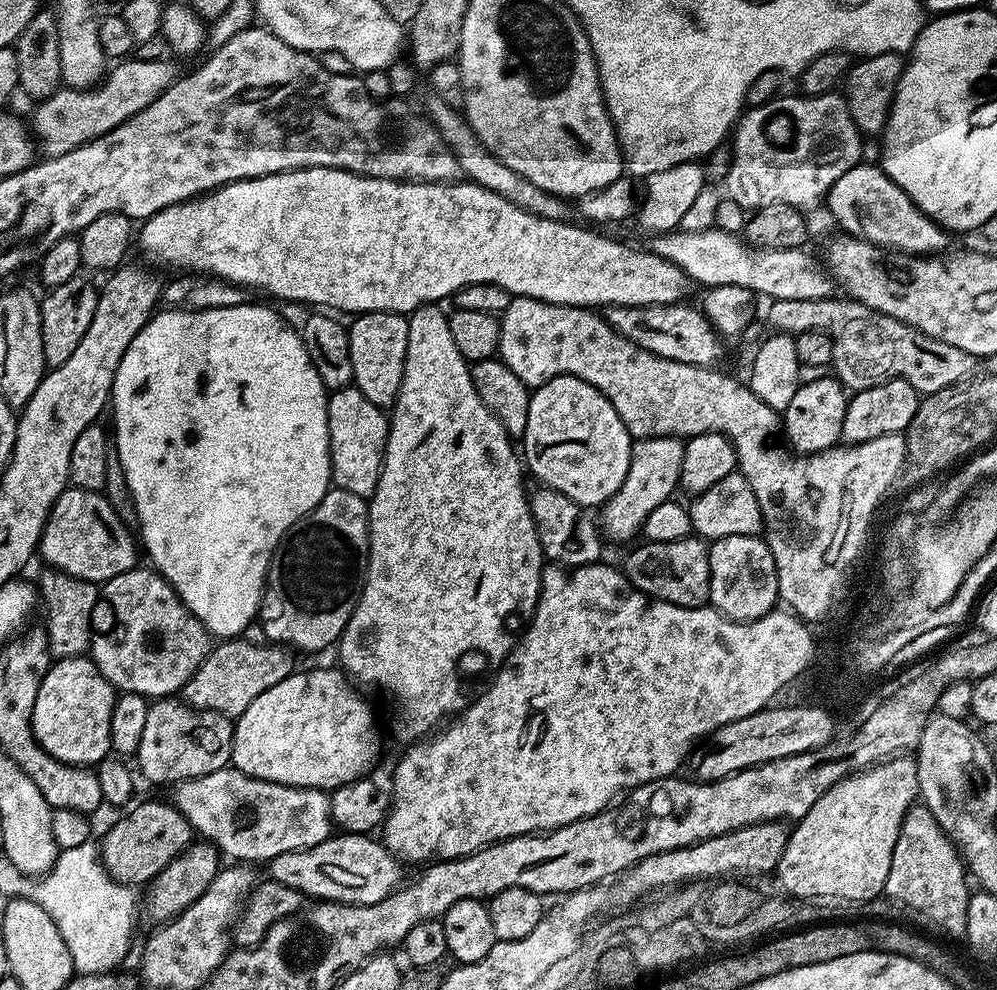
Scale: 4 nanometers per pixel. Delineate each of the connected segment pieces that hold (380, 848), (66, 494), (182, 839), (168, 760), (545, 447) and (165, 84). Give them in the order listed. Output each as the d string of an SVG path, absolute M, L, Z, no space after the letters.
M353 832L333 834L326 842L302 850L278 854L267 865L267 875L282 886L290 886L305 897L333 904L373 904L382 902L405 883L405 865L383 842Z
M69 486L54 502L44 527L38 549L49 569L65 572L79 580L89 580L97 586L126 570L137 567L138 540L130 533L129 525L118 518L108 499L100 492L87 492L85 488Z
M148 800L128 812L108 833L104 841L99 841L100 861L112 880L129 886L144 886L174 857L180 855L193 843L194 833L187 818L172 805L160 800Z
M156 698L148 705L146 727L142 729L142 742L134 757L139 775L152 784L175 786L182 780L202 778L202 774L214 774L232 763L233 721L217 712L205 712L193 708L180 698Z
M559 376L530 395L530 414L522 437L522 460L527 471L529 468L543 487L566 494L566 498L585 510L599 509L616 493L618 486L622 486L626 470L630 470L633 439L612 403L598 389L590 386L590 382L582 382L582 378L573 376Z
M128 58L123 62L117 63L113 67L116 69L113 72L111 69L95 88L69 88L61 86L57 92L50 94L45 100L39 101L35 105L36 113L33 114L32 120L30 119L30 128L34 133L35 139L39 143L40 140L44 143L43 155L49 157L66 154L70 150L74 150L78 146L98 138L102 134L114 130L119 124L126 122L134 114L146 110L146 106L150 106L150 102L157 100L172 85L173 80L177 79L178 72L175 72L170 65L171 63L168 60L146 62L145 60Z

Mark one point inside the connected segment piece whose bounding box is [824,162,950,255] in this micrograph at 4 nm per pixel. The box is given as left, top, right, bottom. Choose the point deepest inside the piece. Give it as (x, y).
(866, 204)

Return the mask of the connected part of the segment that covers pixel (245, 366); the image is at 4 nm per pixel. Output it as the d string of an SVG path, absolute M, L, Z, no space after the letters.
M235 304L225 308L193 310L160 310L138 330L134 342L122 354L116 377L112 383L110 412L116 419L114 447L126 474L126 486L134 498L139 539L148 551L151 567L170 582L180 601L202 621L204 628L216 638L240 638L246 626L257 619L260 599L264 597L264 580L272 553L284 535L328 493L332 484L330 458L330 430L328 429L329 389L325 388L310 354L306 354L303 335L296 332L275 312L264 304Z

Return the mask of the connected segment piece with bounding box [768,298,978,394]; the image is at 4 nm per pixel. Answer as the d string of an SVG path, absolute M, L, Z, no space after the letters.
M851 298L836 300L772 300L768 308L769 329L780 334L818 331L829 336L833 358L831 371L853 393L878 386L890 379L905 379L920 394L937 392L962 378L971 376L977 367L977 357L958 350L898 322L881 312Z

